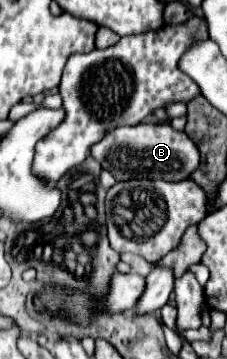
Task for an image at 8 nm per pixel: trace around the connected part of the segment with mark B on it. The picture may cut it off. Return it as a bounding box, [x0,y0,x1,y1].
[92,123,200,181]

